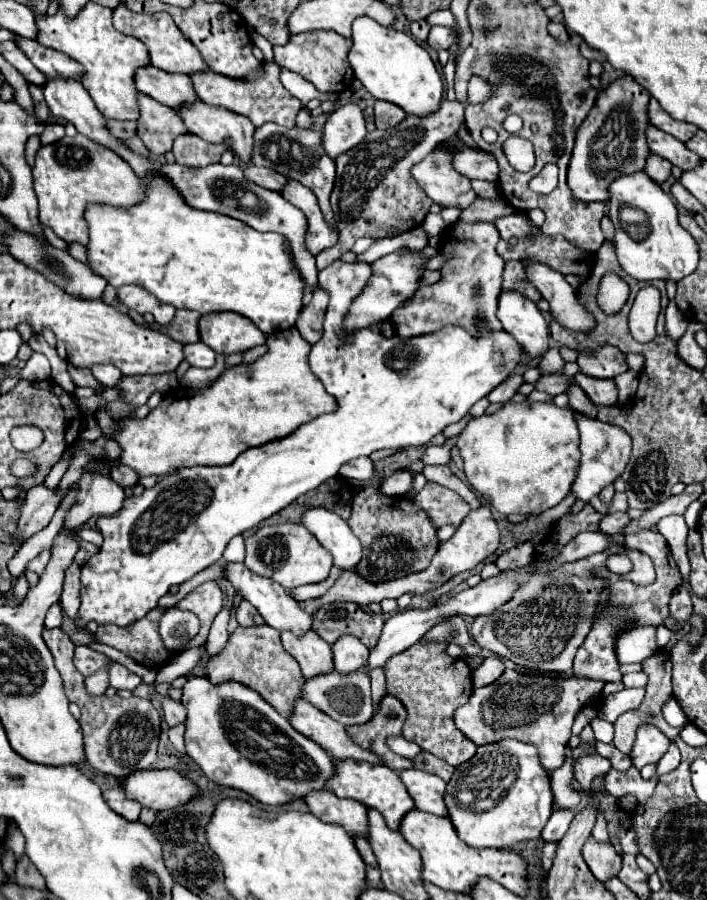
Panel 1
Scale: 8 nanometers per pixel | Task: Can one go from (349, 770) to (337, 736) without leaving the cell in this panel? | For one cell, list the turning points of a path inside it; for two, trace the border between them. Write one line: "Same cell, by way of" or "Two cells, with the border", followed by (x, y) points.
Two cells, with the border (336, 761), (345, 761), (348, 759), (353, 759), (356, 761), (370, 762), (371, 764), (376, 765), (384, 765)

